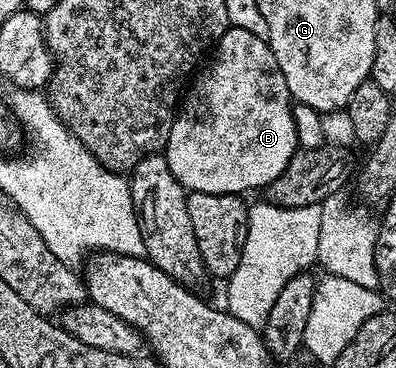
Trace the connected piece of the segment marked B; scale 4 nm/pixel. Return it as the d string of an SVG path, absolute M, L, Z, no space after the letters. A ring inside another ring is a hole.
M228 27L212 48L212 55L213 60L200 68L201 76L199 71L192 80L193 88L191 83L176 112L163 152L165 160L186 192L241 195L256 187L264 189L287 169L291 157L299 149L293 120L295 103L287 89L287 81L283 81L283 69L279 69L279 61L275 61L275 53L266 40L238 27Z

